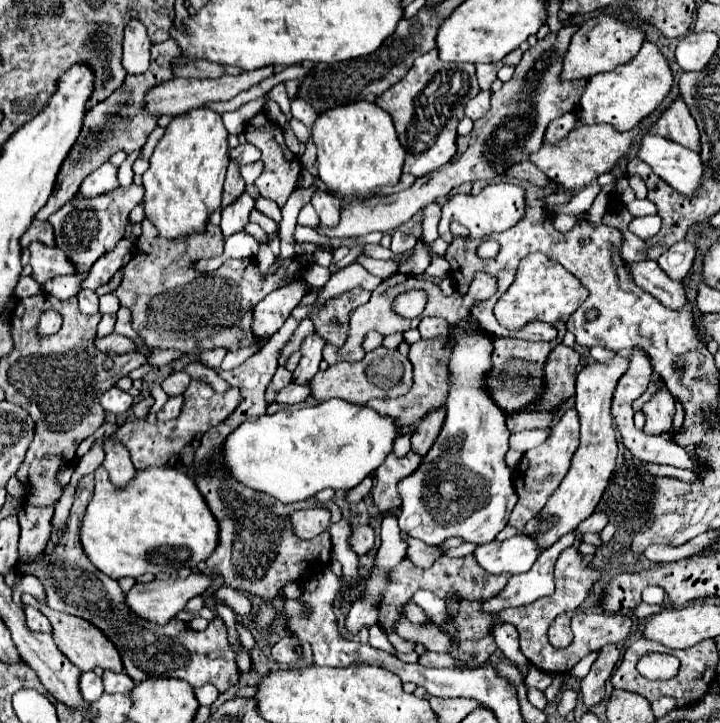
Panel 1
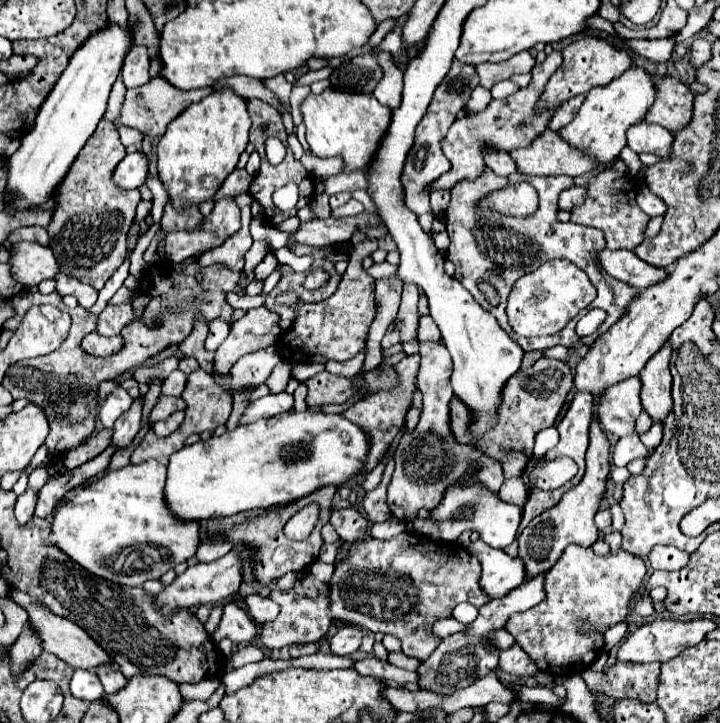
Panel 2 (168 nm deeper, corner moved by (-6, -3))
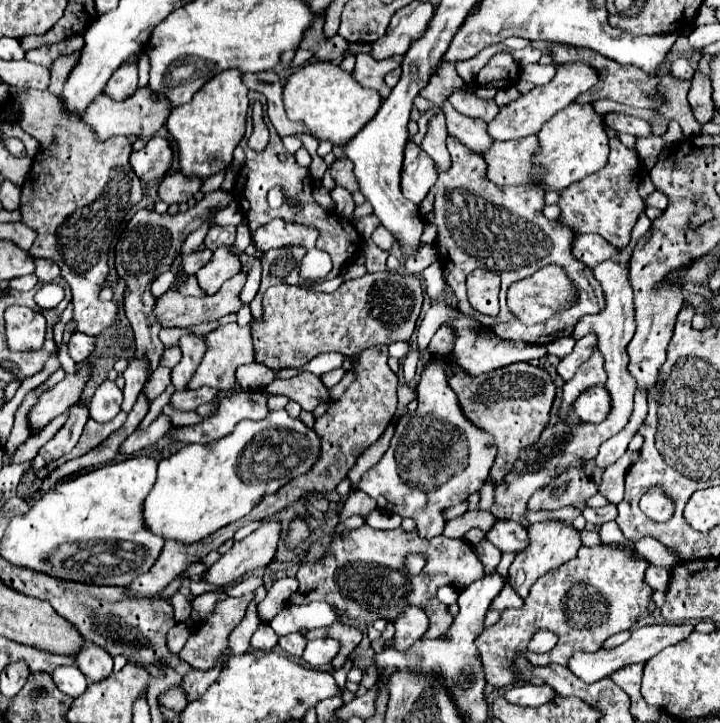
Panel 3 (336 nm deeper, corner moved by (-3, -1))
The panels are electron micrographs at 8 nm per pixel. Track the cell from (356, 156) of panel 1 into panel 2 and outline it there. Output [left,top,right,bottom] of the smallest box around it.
[302,89,392,173]

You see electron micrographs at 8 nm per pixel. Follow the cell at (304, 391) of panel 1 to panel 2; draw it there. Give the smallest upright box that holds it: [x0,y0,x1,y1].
[240,393,294,425]

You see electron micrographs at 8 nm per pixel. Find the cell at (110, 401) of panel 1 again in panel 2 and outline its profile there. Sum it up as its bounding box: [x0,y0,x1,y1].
[98,387,132,427]

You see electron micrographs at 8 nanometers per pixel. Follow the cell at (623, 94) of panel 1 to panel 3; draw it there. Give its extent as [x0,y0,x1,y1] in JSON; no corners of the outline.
[533,103,609,191]

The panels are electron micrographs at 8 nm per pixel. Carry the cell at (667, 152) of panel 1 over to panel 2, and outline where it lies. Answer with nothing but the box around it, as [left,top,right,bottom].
[628,123,674,161]

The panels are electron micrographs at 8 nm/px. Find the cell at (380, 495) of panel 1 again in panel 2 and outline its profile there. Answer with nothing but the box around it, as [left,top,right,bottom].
[388,341,504,521]

